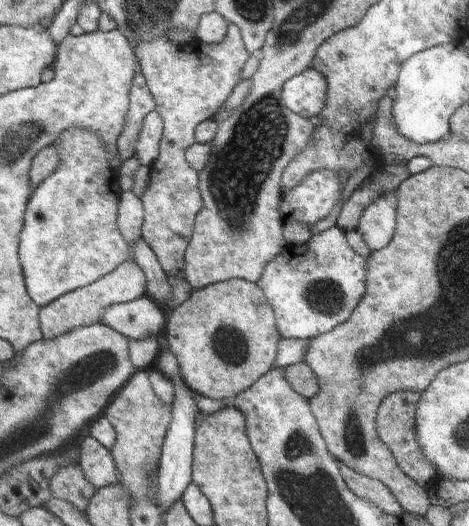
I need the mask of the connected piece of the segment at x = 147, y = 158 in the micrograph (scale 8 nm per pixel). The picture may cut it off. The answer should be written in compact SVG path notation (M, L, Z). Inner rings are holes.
M154 110L144 117L140 133L137 133L133 157L140 161L140 165L146 166L148 169L159 156L159 143L163 136L163 127L162 117Z

